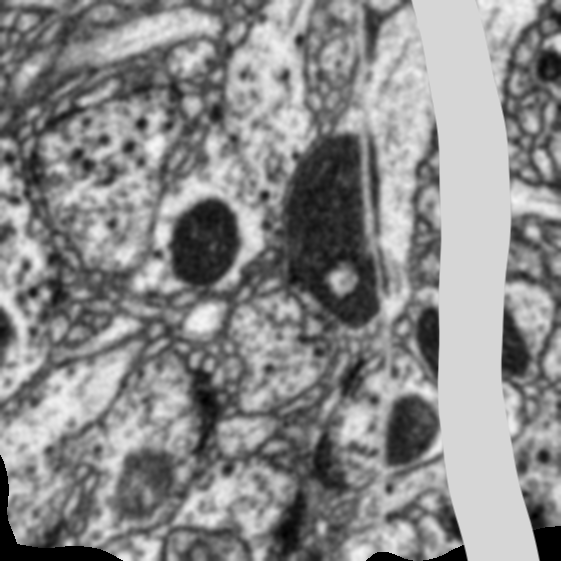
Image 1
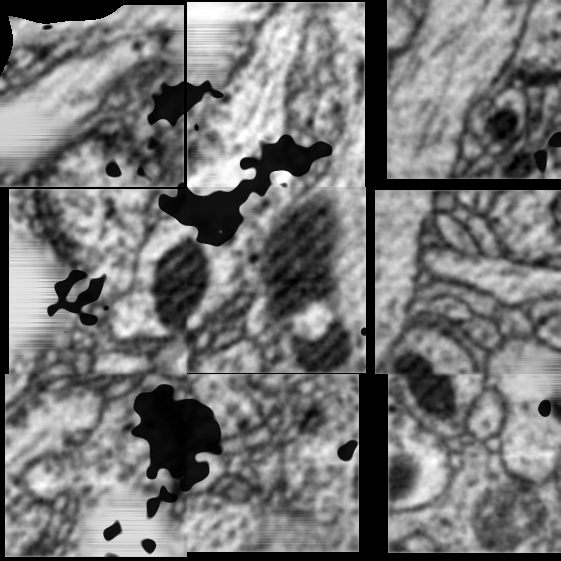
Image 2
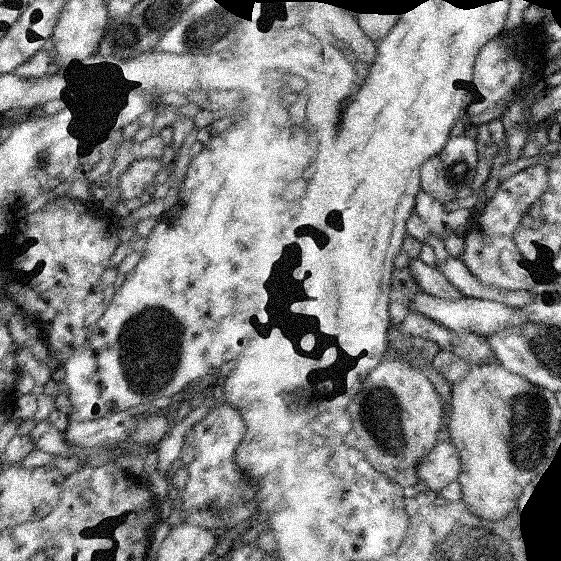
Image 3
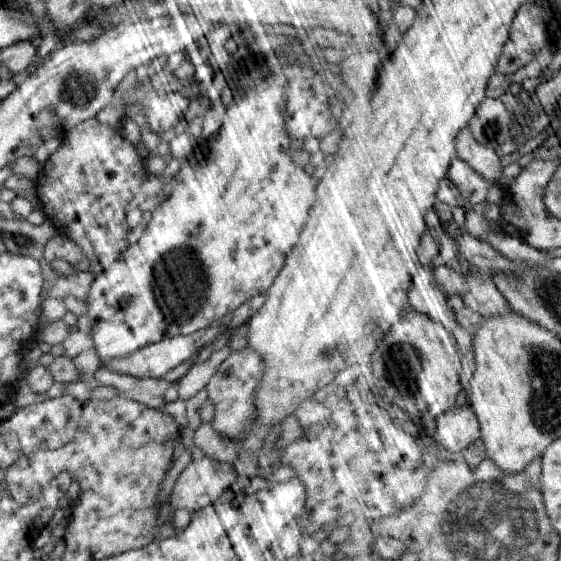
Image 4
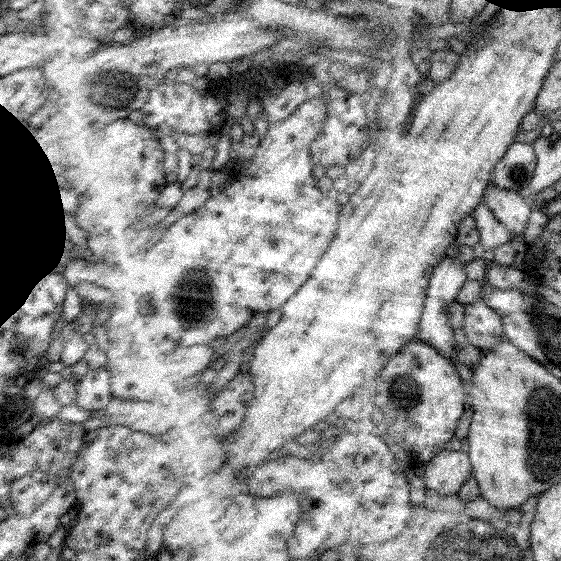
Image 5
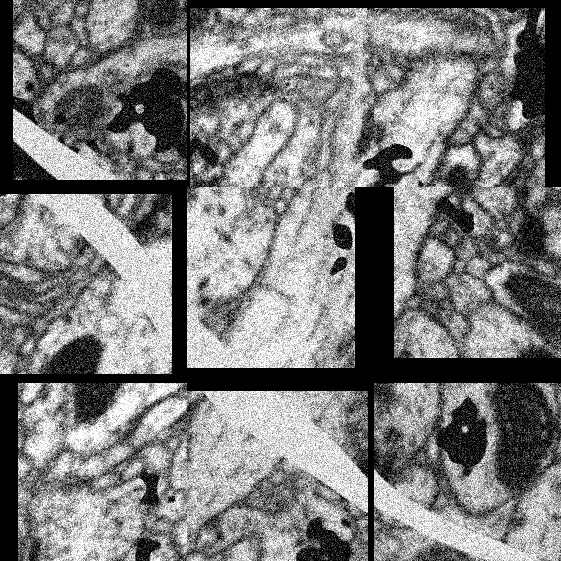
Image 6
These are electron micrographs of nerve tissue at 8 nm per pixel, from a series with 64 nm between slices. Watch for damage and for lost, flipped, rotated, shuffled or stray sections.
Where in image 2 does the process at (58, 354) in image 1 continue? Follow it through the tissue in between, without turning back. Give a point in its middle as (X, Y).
(109, 367)

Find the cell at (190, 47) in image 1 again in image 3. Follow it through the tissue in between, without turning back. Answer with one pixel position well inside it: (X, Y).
(139, 177)

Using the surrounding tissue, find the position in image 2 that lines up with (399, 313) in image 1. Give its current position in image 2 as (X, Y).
(381, 367)

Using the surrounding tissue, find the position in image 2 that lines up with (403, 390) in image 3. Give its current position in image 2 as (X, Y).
(431, 351)

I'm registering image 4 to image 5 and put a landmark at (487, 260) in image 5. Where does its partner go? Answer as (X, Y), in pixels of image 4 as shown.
(468, 219)

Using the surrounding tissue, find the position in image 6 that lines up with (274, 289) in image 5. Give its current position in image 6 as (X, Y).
(222, 294)

